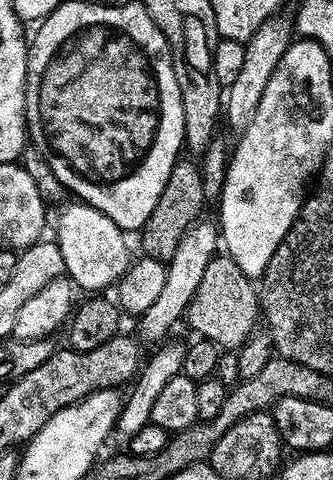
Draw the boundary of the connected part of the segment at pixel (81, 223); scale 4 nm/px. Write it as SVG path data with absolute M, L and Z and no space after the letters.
M85 204L67 205L62 219L58 222L56 241L62 249L67 275L75 287L90 290L86 292L106 292L106 289L121 282L132 265L127 235L108 216L96 208Z

